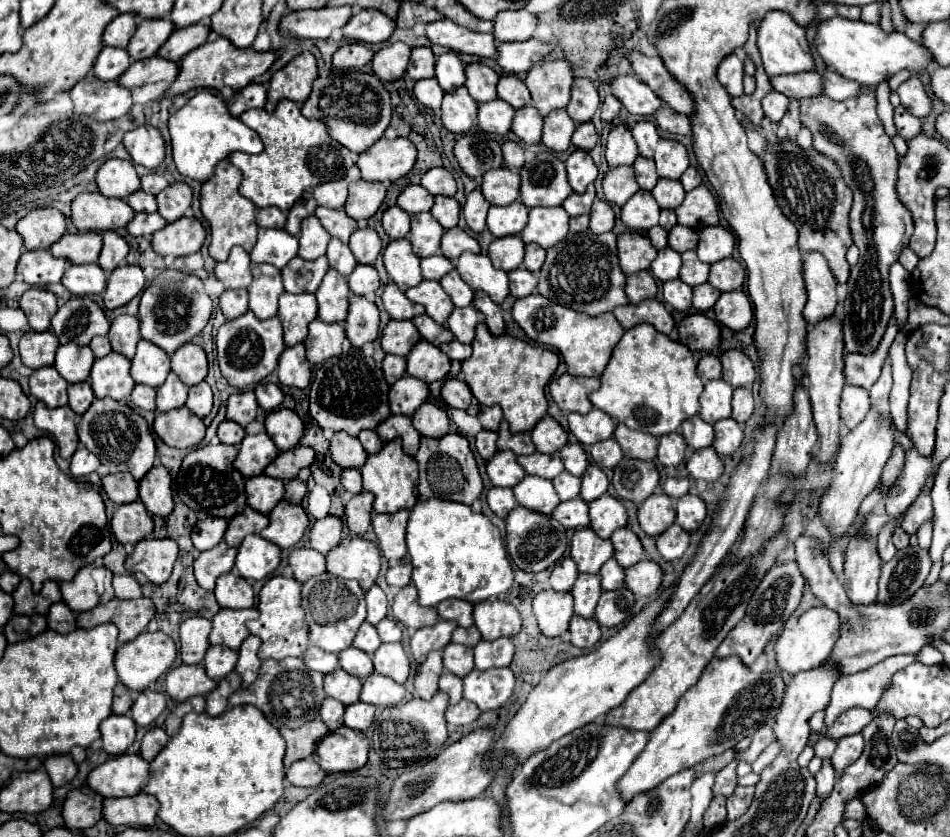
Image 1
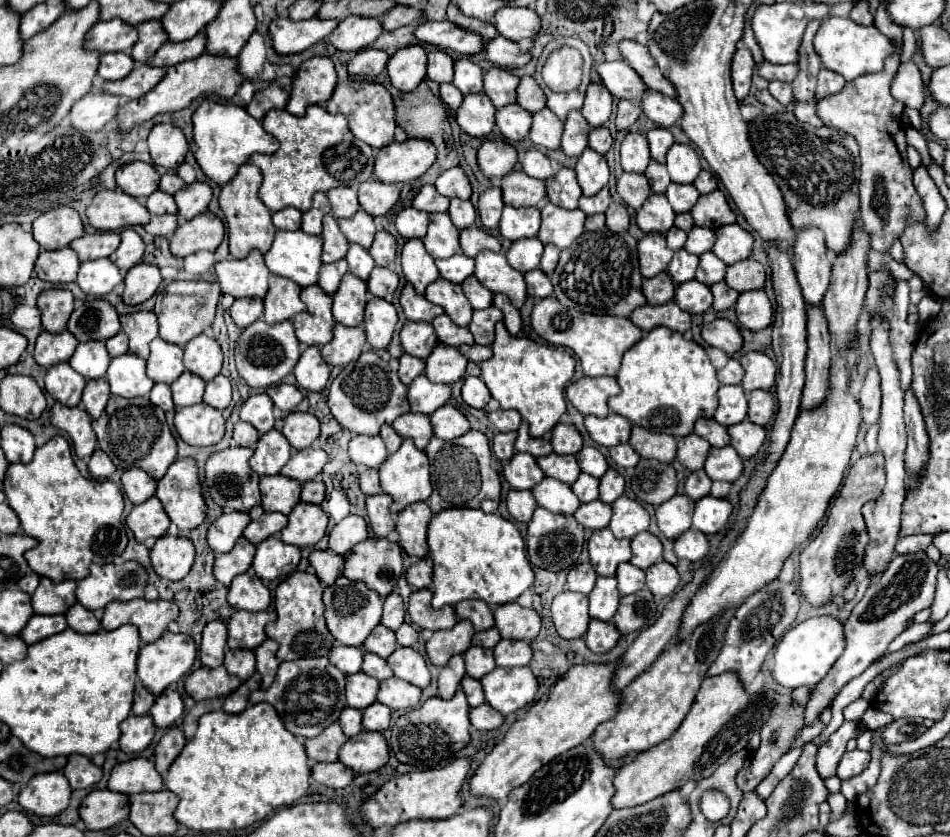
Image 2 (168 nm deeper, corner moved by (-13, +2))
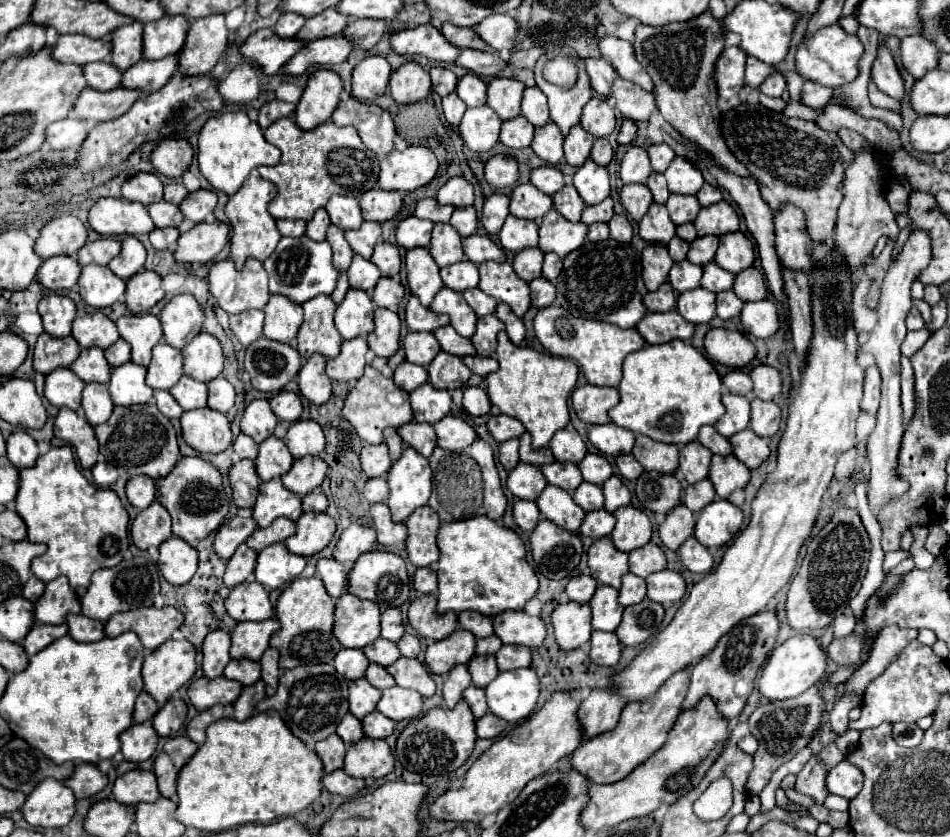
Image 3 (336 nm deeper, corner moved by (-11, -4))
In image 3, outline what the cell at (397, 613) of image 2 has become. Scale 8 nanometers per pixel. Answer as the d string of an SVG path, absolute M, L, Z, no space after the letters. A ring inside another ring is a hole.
M386 609L382 613L382 637L388 641L398 641L404 633L404 623L402 623L402 615L398 609Z

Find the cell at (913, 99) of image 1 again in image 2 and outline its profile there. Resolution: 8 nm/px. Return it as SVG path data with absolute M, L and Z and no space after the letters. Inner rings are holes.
M912 61L898 65L898 71L892 79L890 91L892 91L892 97L902 101L904 105L910 105L914 109L922 107L922 103L924 103L924 83L922 83L918 67Z

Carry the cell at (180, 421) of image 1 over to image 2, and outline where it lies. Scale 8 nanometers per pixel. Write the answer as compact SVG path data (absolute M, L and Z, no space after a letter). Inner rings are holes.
M206 403L176 409L176 417L174 417L174 427L178 435L188 445L194 445L194 447L220 443L226 431L224 423L226 421L222 417L222 411Z

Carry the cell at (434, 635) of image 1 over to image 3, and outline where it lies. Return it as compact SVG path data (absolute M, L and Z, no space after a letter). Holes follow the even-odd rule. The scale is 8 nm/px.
M456 629L450 637L428 645L426 665L434 675L446 675L454 665L468 663L474 655L476 637L470 631Z

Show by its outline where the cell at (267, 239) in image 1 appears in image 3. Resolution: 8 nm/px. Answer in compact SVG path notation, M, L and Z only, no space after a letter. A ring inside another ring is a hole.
M282 237L276 251L264 261L264 269L270 277L270 293L280 293L294 303L304 303L320 293L330 295L338 281L338 271L332 265L332 249L326 241L318 243L310 237Z

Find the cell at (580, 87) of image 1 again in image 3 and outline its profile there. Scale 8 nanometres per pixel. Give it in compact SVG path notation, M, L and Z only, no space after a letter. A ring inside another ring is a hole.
M594 97L588 101L588 105L584 107L582 111L582 121L580 125L592 133L594 137L606 137L614 131L614 111L612 107L608 105L606 99L600 99L600 97Z

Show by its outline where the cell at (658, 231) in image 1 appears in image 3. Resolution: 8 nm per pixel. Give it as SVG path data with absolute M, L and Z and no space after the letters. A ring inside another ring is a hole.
M672 237L672 241L668 243L668 251L670 251L670 257L678 263L682 259L686 259L686 253L688 253L688 243L682 241L680 237Z

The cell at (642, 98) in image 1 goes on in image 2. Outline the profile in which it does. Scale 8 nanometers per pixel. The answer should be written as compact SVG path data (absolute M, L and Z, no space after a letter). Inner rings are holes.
M612 61L612 63L600 63L596 67L604 87L612 93L616 99L628 99L638 103L638 95L646 91L648 87L634 75L634 69L628 67L626 61Z

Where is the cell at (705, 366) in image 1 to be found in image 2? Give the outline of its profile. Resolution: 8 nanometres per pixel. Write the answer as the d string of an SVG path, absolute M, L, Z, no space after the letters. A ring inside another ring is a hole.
M728 359L728 365L718 371L718 379L722 385L740 385L744 377L744 369L738 359Z

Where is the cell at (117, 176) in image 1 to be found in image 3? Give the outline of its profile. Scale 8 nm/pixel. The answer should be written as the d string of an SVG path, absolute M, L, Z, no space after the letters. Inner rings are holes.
M136 173L122 185L122 197L128 201L138 201L150 205L162 201L162 181L154 173Z

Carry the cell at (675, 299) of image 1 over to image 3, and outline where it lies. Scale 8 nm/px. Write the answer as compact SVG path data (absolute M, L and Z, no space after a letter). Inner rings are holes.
M702 287L690 289L688 293L680 293L676 309L690 323L708 323L716 313L716 295Z

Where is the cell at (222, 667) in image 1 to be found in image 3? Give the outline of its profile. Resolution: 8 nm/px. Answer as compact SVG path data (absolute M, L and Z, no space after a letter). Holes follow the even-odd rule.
M230 659L230 663L224 669L226 679L240 681L244 687L252 685L260 679L260 663L258 661L240 661L240 659Z

